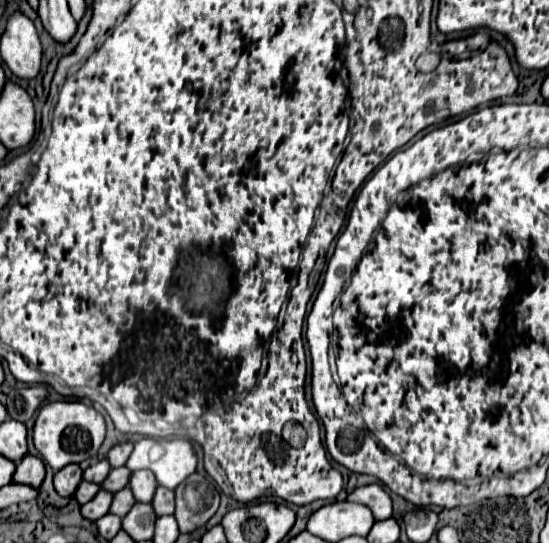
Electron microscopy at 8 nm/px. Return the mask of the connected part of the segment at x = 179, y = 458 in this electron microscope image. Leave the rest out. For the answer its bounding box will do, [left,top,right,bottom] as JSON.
[126,434,196,490]

